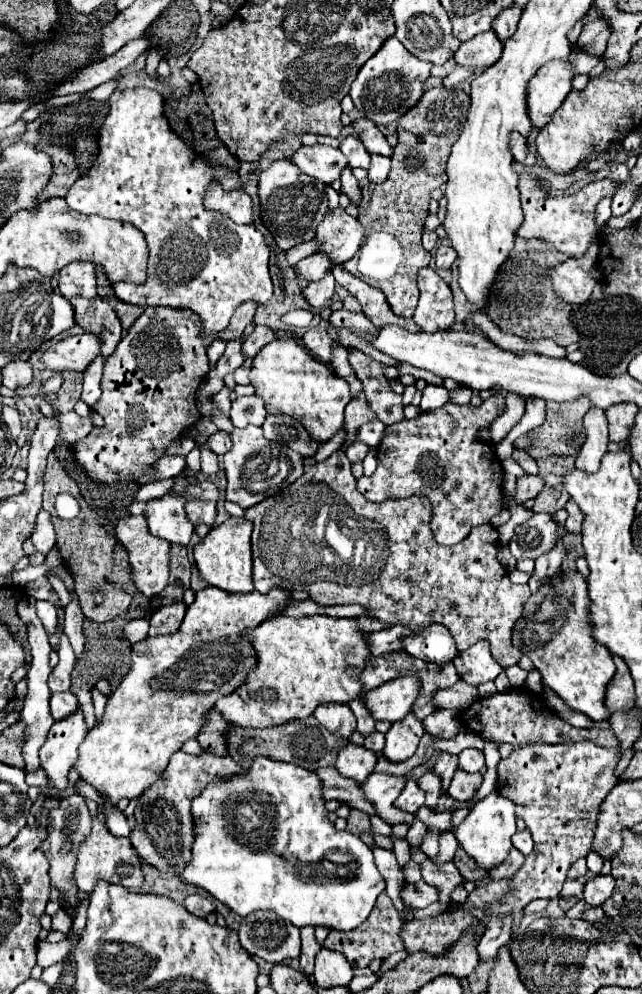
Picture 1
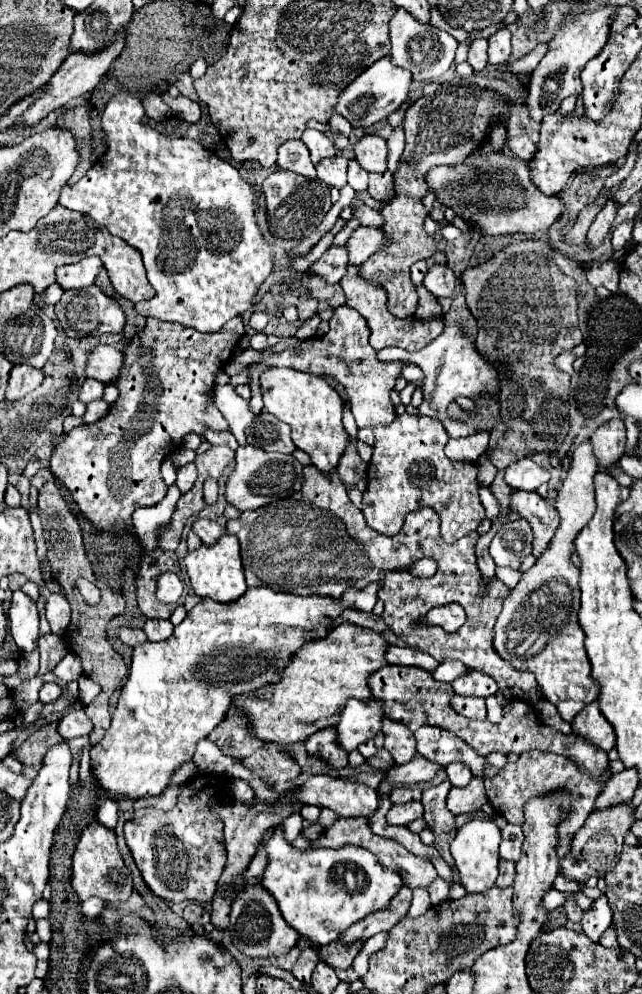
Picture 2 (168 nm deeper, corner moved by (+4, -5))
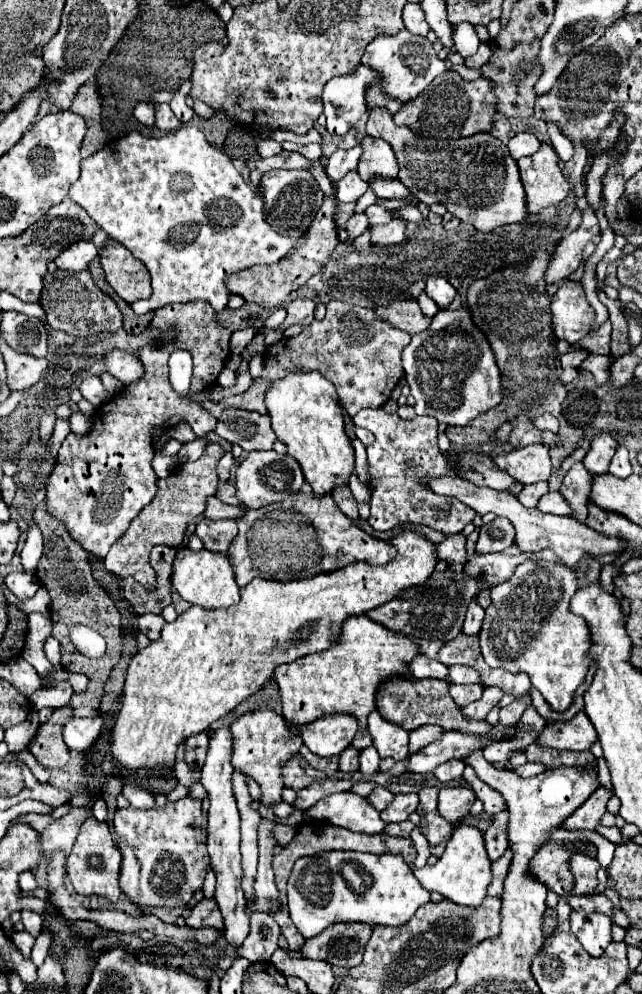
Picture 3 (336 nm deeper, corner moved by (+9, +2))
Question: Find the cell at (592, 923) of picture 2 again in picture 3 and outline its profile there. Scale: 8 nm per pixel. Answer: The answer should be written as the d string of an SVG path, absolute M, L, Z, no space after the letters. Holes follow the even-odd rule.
M582 911L570 913L572 935L582 943L582 947L592 957L604 955L606 947L612 943L610 927L612 921L602 913L582 913Z

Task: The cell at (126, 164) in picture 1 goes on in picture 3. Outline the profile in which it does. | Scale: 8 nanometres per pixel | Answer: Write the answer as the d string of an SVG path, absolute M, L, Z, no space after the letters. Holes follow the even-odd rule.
M184 125L158 139L128 133L118 139L114 147L106 147L88 159L82 159L80 179L70 187L68 195L82 209L86 209L98 227L102 227L112 239L122 243L148 267L152 277L152 297L130 305L136 315L156 311L168 303L188 301L206 301L218 313L226 307L230 295L224 285L226 275L238 273L252 265L278 263L298 243L298 239L278 235L264 221L262 199L234 169L230 157L212 147L198 127Z

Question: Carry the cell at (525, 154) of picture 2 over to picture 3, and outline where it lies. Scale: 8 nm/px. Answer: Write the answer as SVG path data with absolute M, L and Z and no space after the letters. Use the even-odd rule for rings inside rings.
M518 133L508 141L508 153L512 155L512 159L520 159L520 157L530 157L540 149L540 141L536 139L536 135L532 133Z

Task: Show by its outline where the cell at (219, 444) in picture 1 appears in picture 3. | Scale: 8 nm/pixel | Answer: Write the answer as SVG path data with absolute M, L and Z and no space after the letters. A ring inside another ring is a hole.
M210 443L206 447L206 453L194 461L194 463L182 463L176 473L172 473L166 479L158 479L158 493L154 499L132 519L128 531L110 547L104 567L106 571L118 575L118 577L134 577L142 585L152 587L156 583L156 573L152 573L152 567L148 563L150 551L156 545L180 545L184 531L192 519L196 519L206 509L206 499L216 493L218 487L218 475L216 465L222 457L222 449L218 443Z

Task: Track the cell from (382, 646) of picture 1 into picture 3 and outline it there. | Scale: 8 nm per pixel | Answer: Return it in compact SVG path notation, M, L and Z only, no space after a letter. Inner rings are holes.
M418 655L410 663L410 671L416 679L442 679L448 681L448 667L436 659L428 659L426 655Z

